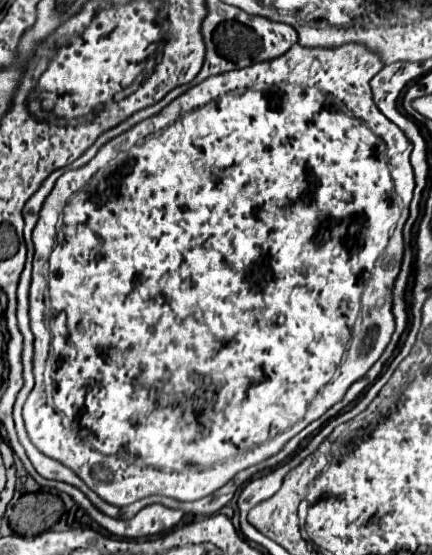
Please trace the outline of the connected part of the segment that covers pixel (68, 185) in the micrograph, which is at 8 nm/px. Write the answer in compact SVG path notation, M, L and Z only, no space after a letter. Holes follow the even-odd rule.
M295 44L283 56L277 56L273 60L265 60L265 62L257 62L241 70L209 76L201 84L189 88L179 98L175 98L159 114L147 120L141 120L139 124L131 126L127 132L103 144L99 152L95 154L95 158L91 158L85 166L77 170L67 170L55 182L51 194L45 198L39 210L41 214L33 230L35 260L33 260L33 282L29 290L29 298L31 298L29 314L31 314L31 330L35 334L35 358L33 358L35 388L31 390L23 406L23 420L25 420L27 434L31 442L39 448L39 452L71 468L105 502L123 508L147 496L197 500L219 490L237 472L275 456L297 432L301 432L313 420L323 416L333 404L339 402L339 398L351 388L353 382L365 376L365 372L375 364L375 360L385 350L387 342L391 340L393 326L395 326L393 314L391 314L391 284L400 272L404 254L402 229L409 216L409 206L407 206L405 218L403 222L399 222L399 216L403 210L401 202L410 204L415 180L410 164L410 154L413 150L411 142L393 122L389 122L377 110L371 98L369 80L381 66L383 64L379 62L377 54L365 50L363 46L339 46L333 50L325 50L325 48L305 48L301 44ZM395 170L401 170L401 178L397 174L397 180L395 180L395 174L391 178L391 172ZM49 354L53 354L51 362L55 368L45 371Z

